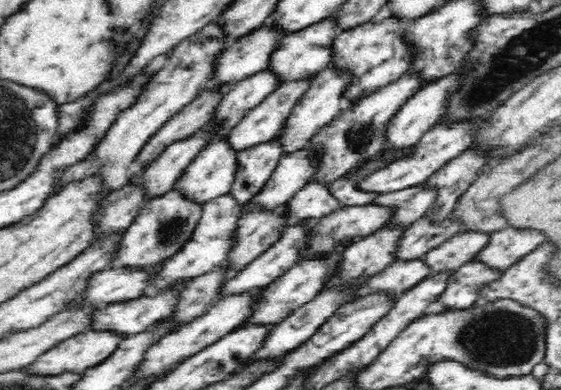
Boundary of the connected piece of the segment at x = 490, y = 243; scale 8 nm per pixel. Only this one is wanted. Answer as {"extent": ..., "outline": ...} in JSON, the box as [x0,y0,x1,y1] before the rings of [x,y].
{"extent":[472,227,543,273],"outline":[[[509,227],[489,233],[486,245],[472,261],[484,264],[492,272],[502,273],[542,243],[543,235],[537,231],[519,231]]]}

